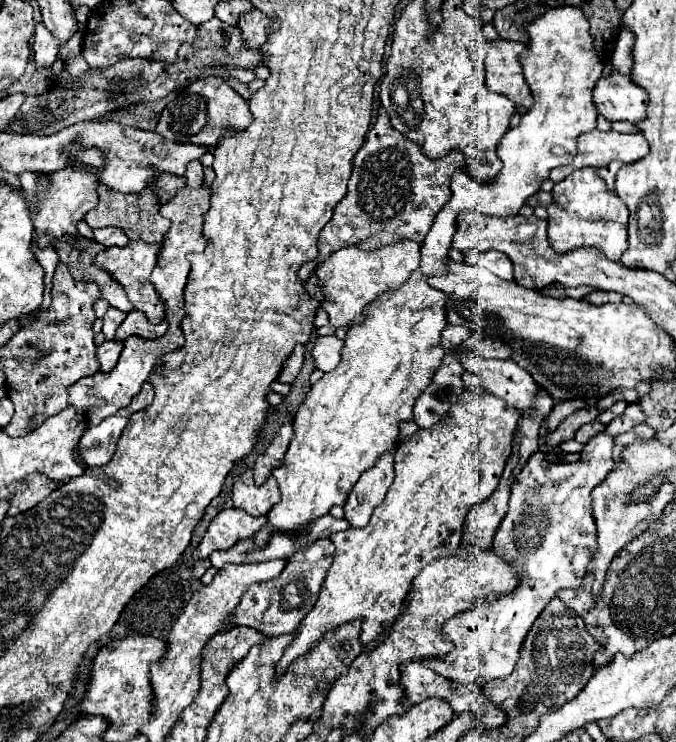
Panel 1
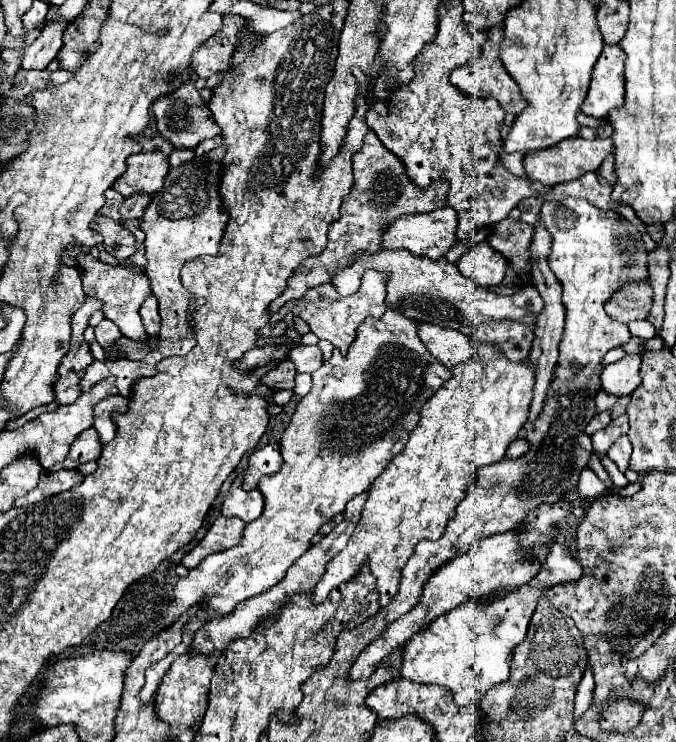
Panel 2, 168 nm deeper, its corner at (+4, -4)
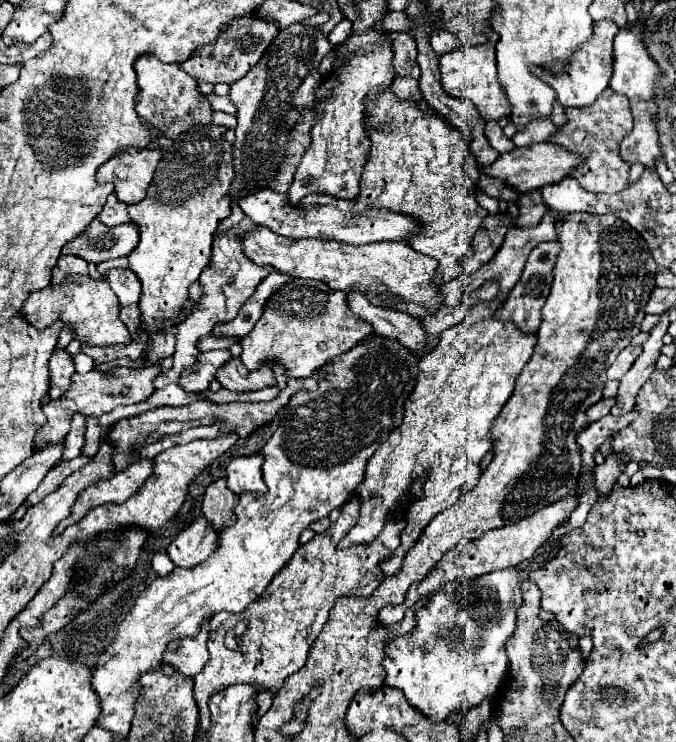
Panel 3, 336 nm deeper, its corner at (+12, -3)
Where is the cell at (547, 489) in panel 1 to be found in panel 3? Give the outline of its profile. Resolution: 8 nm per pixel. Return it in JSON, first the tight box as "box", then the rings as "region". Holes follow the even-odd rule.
{"box":[384,567,522,723],"region":[[[514,567],[504,571],[486,573],[472,581],[450,581],[440,593],[430,597],[430,603],[416,611],[416,627],[404,635],[394,637],[386,649],[384,685],[400,689],[408,703],[424,713],[432,723],[444,721],[452,711],[462,705],[474,707],[482,699],[496,695],[506,683],[508,659],[504,651],[506,639],[512,635],[516,625],[516,611],[522,605],[520,575]]]}

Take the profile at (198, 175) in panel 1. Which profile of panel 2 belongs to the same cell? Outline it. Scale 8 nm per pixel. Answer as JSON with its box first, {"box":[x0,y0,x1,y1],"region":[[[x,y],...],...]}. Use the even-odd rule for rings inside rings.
{"box":[170,150,194,168],"region":[[[174,150],[172,154],[170,154],[170,166],[174,166],[174,168],[178,168],[178,166],[182,166],[182,164],[186,164],[186,162],[192,162],[194,160],[194,152],[190,152],[190,150]]]}

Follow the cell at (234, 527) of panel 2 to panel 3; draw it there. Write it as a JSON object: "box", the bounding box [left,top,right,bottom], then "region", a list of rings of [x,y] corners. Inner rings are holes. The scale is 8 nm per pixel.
{"box":[166,517,218,567],"region":[[[196,517],[190,525],[186,525],[166,547],[168,557],[176,567],[194,567],[216,549],[218,535],[214,529],[210,529],[208,521],[204,517]]]}

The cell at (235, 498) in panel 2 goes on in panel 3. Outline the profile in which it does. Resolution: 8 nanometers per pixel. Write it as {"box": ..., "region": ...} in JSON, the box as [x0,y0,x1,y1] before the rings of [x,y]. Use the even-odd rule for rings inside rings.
{"box":[202,479,238,529],"region":[[[218,479],[206,487],[202,515],[212,523],[214,529],[220,529],[220,525],[228,525],[234,521],[232,509],[236,507],[236,501],[238,495],[226,487],[224,479]]]}

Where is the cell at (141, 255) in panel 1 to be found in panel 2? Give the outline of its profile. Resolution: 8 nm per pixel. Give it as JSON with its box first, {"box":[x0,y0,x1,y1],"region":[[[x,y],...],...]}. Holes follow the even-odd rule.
{"box":[78,254,152,342],"region":[[[78,254],[78,264],[84,268],[84,276],[82,276],[82,284],[84,284],[84,294],[86,296],[94,296],[100,298],[104,302],[102,312],[106,318],[110,318],[112,322],[116,322],[120,326],[120,332],[132,340],[140,340],[146,342],[148,334],[142,326],[142,318],[140,318],[140,306],[144,304],[144,300],[148,296],[152,296],[152,288],[148,282],[148,276],[144,272],[144,268],[140,266],[132,266],[126,268],[122,264],[106,264],[98,258],[92,258],[90,254]]]}

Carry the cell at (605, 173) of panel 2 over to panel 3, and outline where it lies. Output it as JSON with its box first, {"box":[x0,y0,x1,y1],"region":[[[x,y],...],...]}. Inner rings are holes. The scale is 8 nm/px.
{"box":[550,89,632,193],"region":[[[610,89],[600,95],[592,105],[584,109],[566,109],[566,123],[550,135],[550,143],[570,149],[584,157],[584,161],[570,173],[586,191],[592,193],[620,193],[628,187],[628,171],[630,167],[618,153],[620,141],[632,129],[632,113],[628,109],[628,97],[616,97]]]}

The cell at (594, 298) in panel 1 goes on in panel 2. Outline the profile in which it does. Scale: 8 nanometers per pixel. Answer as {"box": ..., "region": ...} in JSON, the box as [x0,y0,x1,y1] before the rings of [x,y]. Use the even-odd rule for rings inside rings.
{"box":[604,284,652,324],"region":[[[632,284],[618,290],[604,306],[612,320],[628,324],[630,320],[646,320],[652,306],[650,284]]]}

